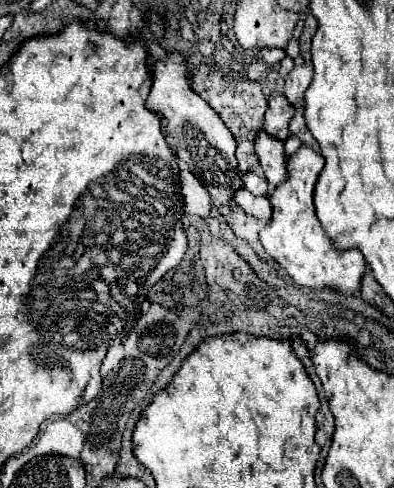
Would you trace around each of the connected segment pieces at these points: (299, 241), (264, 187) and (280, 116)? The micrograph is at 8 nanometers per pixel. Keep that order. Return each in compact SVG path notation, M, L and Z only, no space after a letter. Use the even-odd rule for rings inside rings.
M300 147L294 155L288 157L290 179L274 189L270 195L272 203L272 221L260 231L260 243L264 251L288 271L288 275L302 287L308 289L336 289L344 297L354 297L360 291L362 277L366 271L366 261L360 251L350 249L338 253L330 239L326 237L316 211L314 211L314 185L324 167L324 159L318 151L310 147Z
M250 171L248 175L244 175L242 181L244 181L244 187L246 187L250 193L254 193L254 195L268 195L268 183L266 183L266 179L260 177L258 173Z
M272 93L268 99L268 111L264 117L264 131L280 141L286 141L290 137L288 123L292 115L294 115L294 107L286 101L286 97Z

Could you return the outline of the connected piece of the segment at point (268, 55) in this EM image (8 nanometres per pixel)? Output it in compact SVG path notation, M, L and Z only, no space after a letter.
M262 47L260 53L262 53L262 59L264 59L268 65L280 63L280 61L286 57L284 49L278 49L278 47L272 47L272 49L270 49L270 47Z

